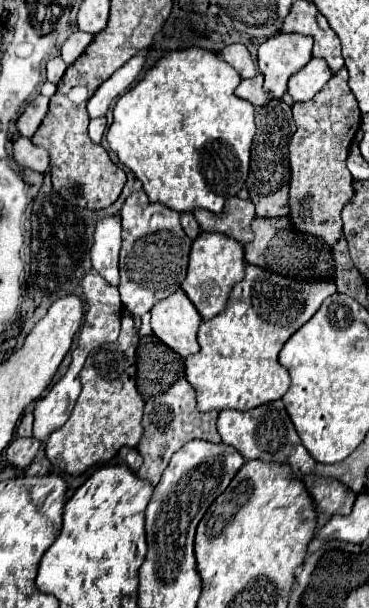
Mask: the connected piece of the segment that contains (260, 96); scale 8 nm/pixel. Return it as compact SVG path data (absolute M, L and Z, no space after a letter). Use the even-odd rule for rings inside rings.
M262 74L242 80L236 88L236 96L242 100L248 100L254 106L264 106L268 102L268 94L264 94L264 88L262 88Z

